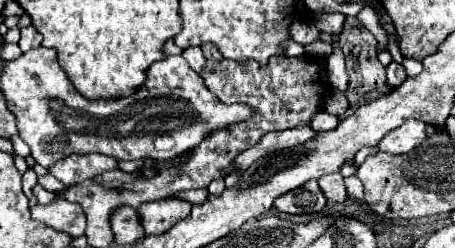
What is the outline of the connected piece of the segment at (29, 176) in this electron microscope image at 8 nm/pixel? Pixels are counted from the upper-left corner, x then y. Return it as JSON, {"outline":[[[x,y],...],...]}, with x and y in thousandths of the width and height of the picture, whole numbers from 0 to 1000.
{"outline":[[[62,677],[48,710],[48,758],[66,810],[66,831],[75,831],[84,819],[79,794],[70,778],[70,758],[84,738],[81,706],[70,677]]]}

